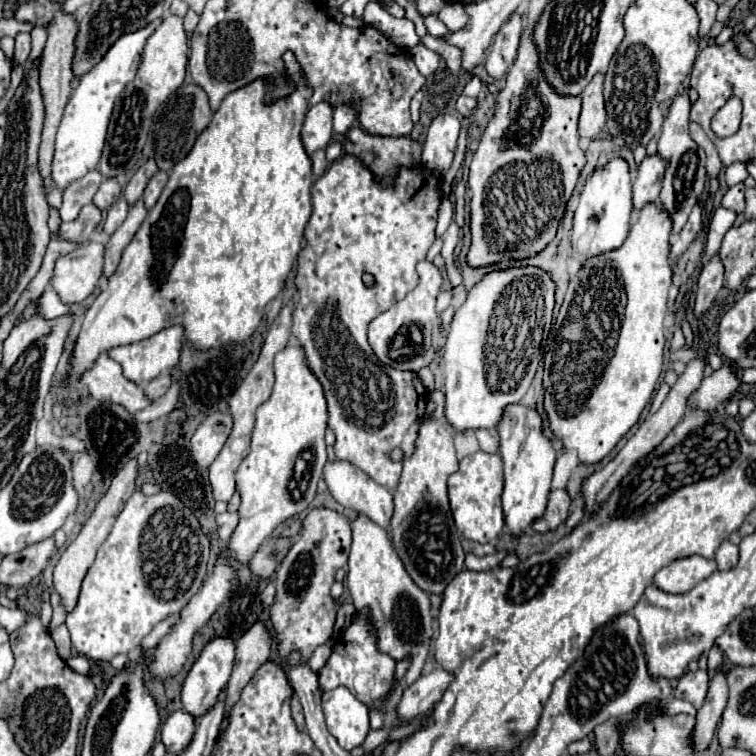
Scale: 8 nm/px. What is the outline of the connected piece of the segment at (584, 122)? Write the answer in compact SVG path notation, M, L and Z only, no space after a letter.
M597 74L591 84L581 94L581 116L579 116L579 136L597 138L605 128L605 102L603 102L603 76Z

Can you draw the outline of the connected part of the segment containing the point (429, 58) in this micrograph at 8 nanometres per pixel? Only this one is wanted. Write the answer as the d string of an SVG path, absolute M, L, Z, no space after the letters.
M419 44L419 46L415 46L415 48L411 50L411 58L413 58L415 66L419 68L419 72L421 72L425 78L437 74L439 68L441 68L441 56L439 56L437 52L427 50L423 44Z

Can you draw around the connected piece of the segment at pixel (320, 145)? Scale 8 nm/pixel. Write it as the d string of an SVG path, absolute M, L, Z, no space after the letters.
M319 102L311 106L305 114L301 140L305 152L311 156L315 150L327 148L333 136L333 108L327 102Z

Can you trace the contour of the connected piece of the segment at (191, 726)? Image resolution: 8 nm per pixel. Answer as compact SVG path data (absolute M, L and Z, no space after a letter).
M177 710L165 720L161 728L161 742L165 744L165 750L169 754L181 754L193 734L195 734L195 718L185 710Z

